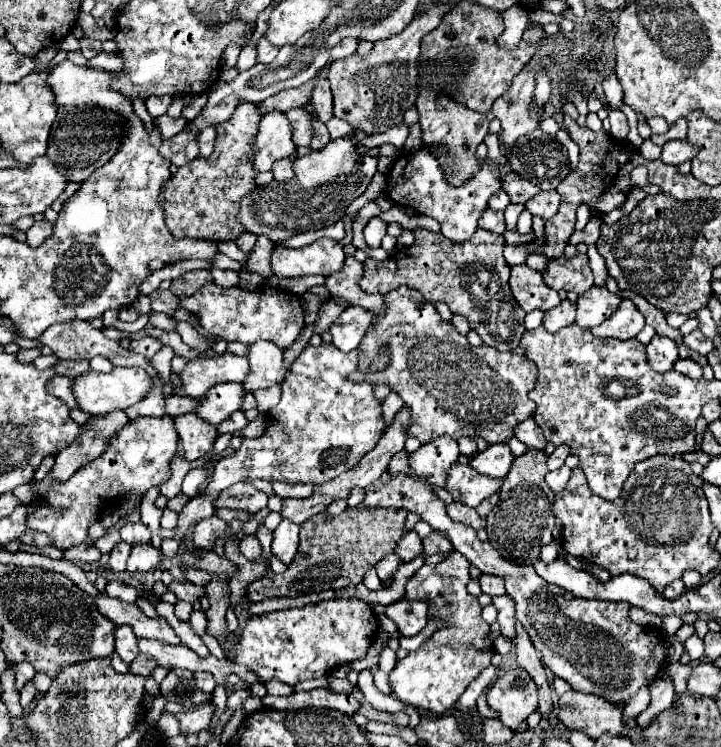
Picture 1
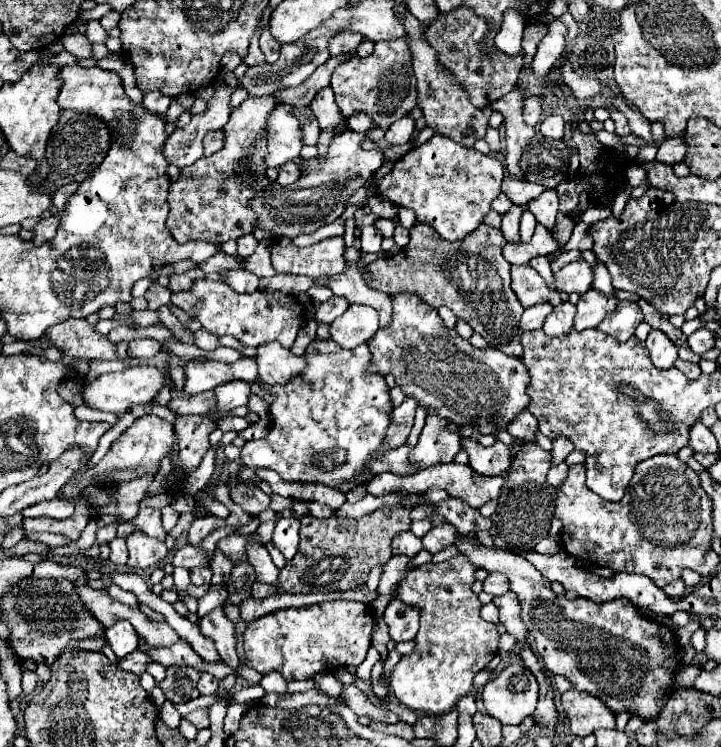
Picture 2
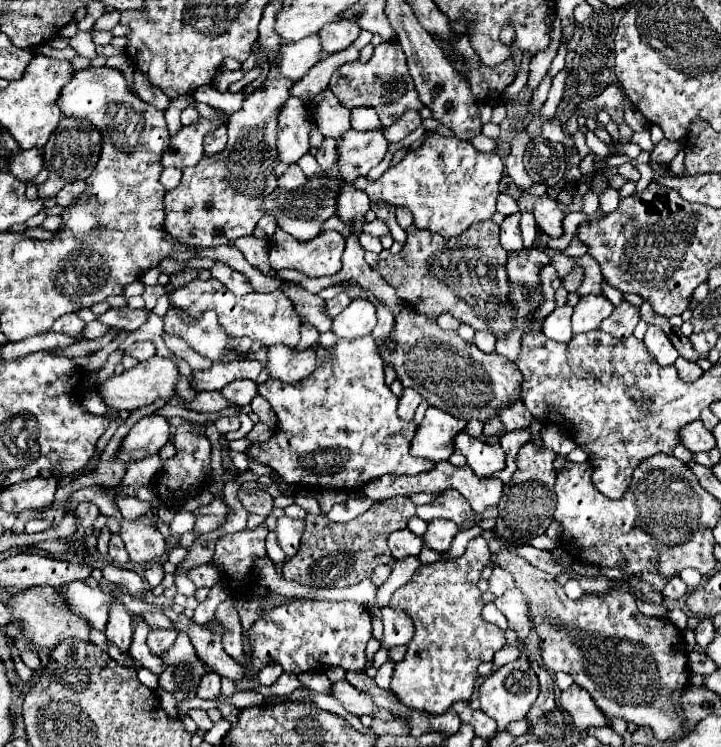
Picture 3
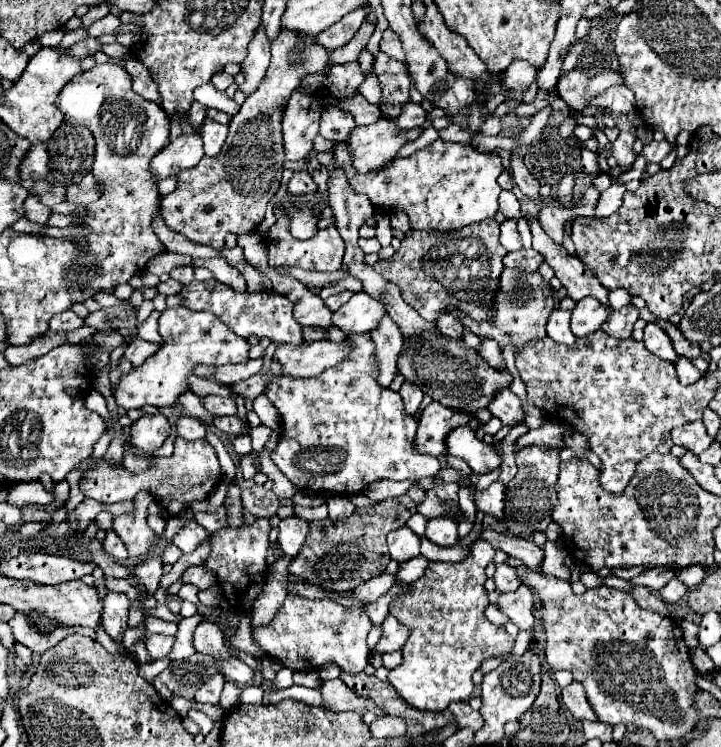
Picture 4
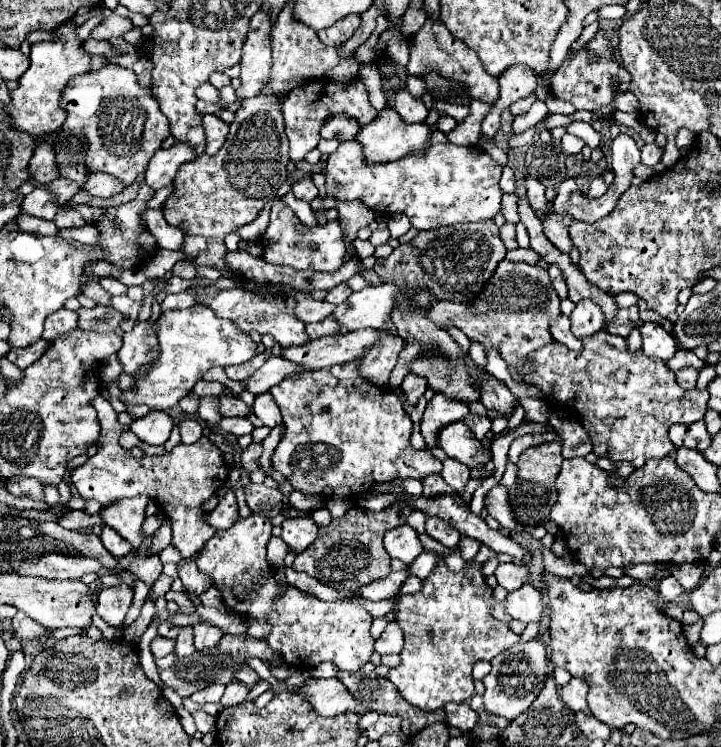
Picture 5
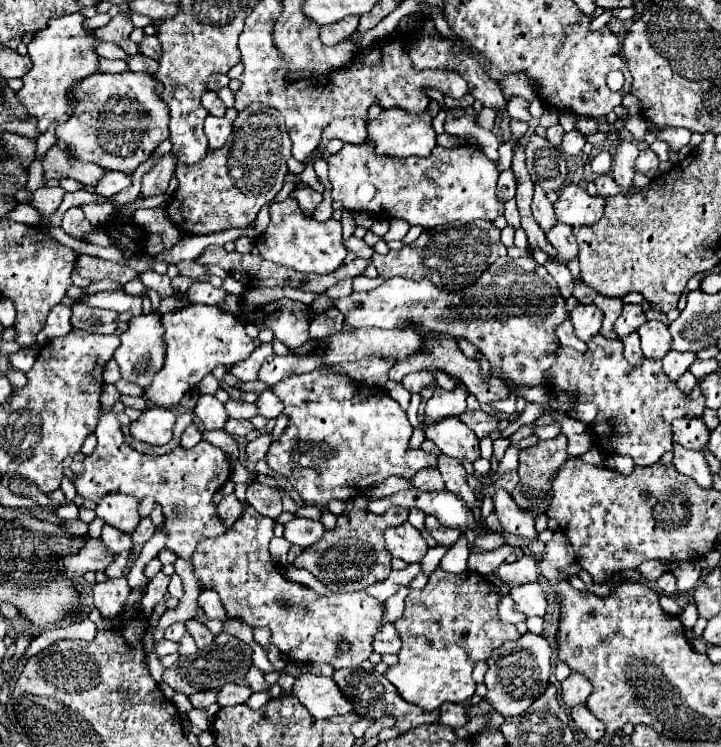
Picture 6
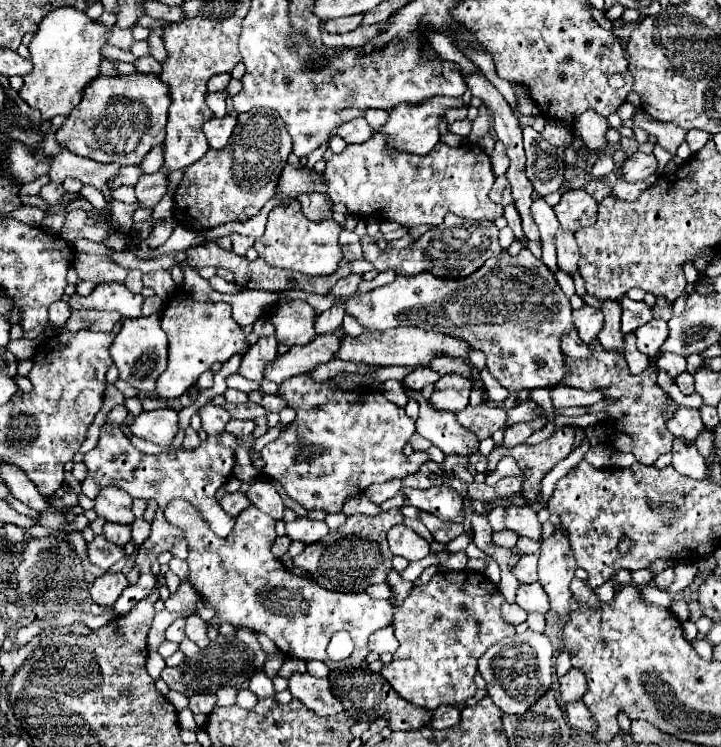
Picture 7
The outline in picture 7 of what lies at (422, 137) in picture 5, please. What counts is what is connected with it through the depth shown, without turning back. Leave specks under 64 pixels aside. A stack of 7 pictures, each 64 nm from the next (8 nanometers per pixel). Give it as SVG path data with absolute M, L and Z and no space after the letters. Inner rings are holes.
M432 96L432 100L426 100L424 104L418 104L418 106L398 104L388 112L388 122L382 126L380 132L386 136L386 144L392 150L424 156L438 144L438 138L440 138L438 122L448 108L454 108L454 98L446 98L446 96Z

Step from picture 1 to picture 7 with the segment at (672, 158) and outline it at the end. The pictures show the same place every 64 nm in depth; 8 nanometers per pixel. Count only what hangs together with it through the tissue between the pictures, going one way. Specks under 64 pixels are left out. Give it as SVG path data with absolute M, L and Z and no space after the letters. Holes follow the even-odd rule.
M636 152L624 162L622 172L624 172L626 182L640 182L640 180L648 178L650 174L654 174L656 168L658 168L658 162L656 162L654 154Z

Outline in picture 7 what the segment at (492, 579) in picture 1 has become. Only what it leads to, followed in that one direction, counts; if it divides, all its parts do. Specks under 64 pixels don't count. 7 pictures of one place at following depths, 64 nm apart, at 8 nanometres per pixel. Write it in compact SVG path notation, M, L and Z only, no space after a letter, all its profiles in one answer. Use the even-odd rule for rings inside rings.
M532 554L532 556L520 556L518 564L512 568L514 576L518 578L518 582L522 582L522 584L536 582L536 580L538 580L536 564L538 564L538 554Z

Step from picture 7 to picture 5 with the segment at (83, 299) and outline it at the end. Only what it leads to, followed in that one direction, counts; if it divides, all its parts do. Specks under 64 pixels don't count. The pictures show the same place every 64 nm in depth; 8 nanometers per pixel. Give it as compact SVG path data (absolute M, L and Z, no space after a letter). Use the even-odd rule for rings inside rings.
M112 296L110 306L116 308L116 310L120 310L126 316L138 316L138 312L140 312L140 302L130 300L128 296Z

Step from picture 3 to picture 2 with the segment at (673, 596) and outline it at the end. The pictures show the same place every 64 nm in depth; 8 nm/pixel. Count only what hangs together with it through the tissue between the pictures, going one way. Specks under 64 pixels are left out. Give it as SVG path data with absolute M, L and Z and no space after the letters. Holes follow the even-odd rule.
M674 580L672 584L668 584L668 586L664 588L664 592L666 592L666 596L668 596L668 598L678 600L678 598L682 598L682 596L684 596L686 586L684 586L684 582L682 582L682 580Z

